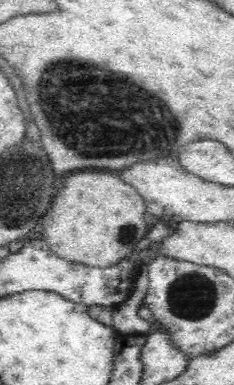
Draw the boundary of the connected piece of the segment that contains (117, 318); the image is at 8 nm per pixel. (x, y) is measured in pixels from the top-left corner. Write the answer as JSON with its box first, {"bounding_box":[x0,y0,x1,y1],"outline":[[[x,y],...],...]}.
{"bounding_box":[113,266,150,335],"outline":[[[148,266],[138,270],[130,298],[113,307],[113,327],[122,335],[148,335],[150,320],[140,317],[138,311],[146,304],[148,298]]]}

